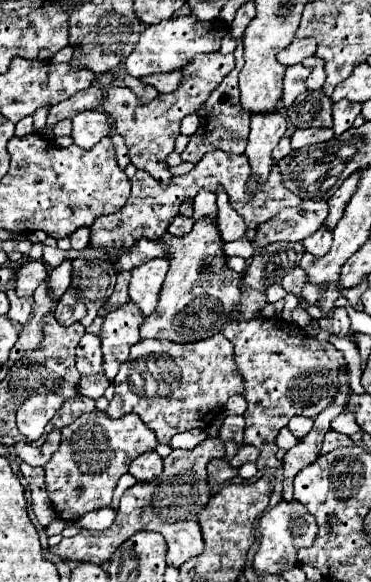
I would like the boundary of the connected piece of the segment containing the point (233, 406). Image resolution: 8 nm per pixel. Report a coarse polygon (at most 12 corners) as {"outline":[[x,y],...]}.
{"outline":[[231,397],[225,405],[225,415],[243,415],[247,401]]}

